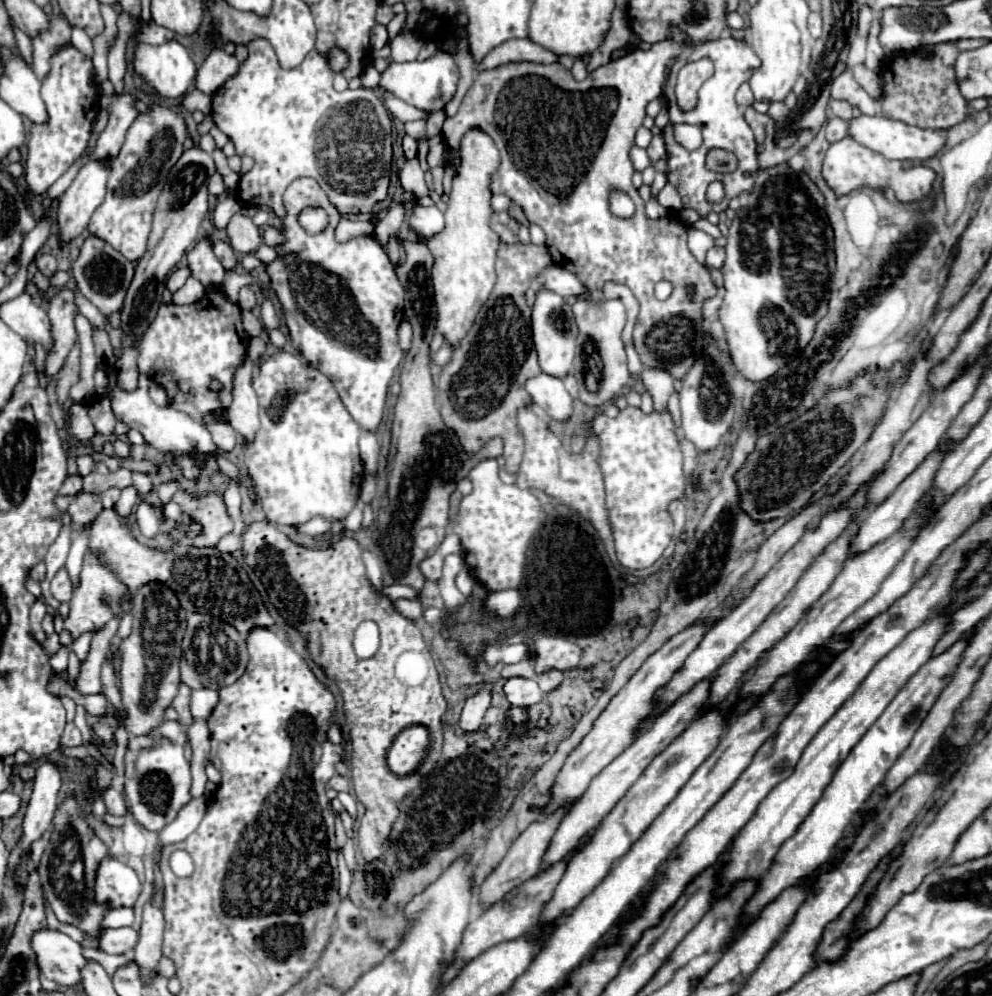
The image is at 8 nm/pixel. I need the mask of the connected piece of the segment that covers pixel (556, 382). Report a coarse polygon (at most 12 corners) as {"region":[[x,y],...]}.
{"region":[[539,373],[527,379],[533,401],[557,421],[573,413],[561,377]]}

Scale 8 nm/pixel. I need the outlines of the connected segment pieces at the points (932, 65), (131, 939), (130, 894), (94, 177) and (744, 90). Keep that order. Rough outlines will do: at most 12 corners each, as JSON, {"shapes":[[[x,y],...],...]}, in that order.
{"shapes":[[[957,47],[883,63],[887,117],[949,129],[969,109],[953,83]],[[131,927],[109,929],[99,935],[105,953],[129,953],[139,933]],[[107,855],[97,867],[95,903],[133,907],[141,881]],[[113,157],[87,161],[61,195],[61,243],[103,203]],[[743,83],[737,91],[737,105],[747,109],[753,105],[753,93]]]}

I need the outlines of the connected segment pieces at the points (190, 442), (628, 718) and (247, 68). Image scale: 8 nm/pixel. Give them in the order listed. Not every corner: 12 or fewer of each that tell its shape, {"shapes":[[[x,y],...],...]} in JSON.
{"shapes":[[[140,374],[137,391],[115,389],[117,419],[139,429],[149,445],[173,453],[185,477],[217,447],[203,425],[149,397]],[[693,625],[655,651],[567,757],[547,809],[571,807],[635,741],[655,689],[697,647]],[[265,39],[213,95],[255,159],[239,201],[287,215],[317,179],[347,215],[387,197],[393,123],[337,93],[317,51],[281,69]]]}

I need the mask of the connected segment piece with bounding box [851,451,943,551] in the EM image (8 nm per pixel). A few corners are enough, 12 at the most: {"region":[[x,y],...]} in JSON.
{"region":[[927,455],[881,507],[861,521],[853,551],[901,529],[931,487],[943,455]]}

